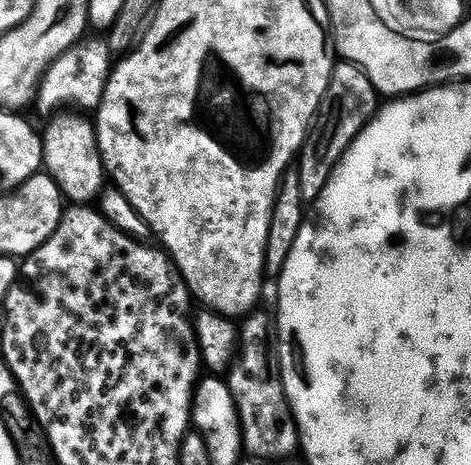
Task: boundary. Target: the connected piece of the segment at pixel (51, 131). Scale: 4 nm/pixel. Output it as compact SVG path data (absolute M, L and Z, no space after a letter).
M81 113L75 114L77 115L57 115L46 125L45 131L43 127L43 167L57 182L61 194L70 204L89 205L100 196L106 186L105 162L101 160L94 120L84 119L86 116Z

